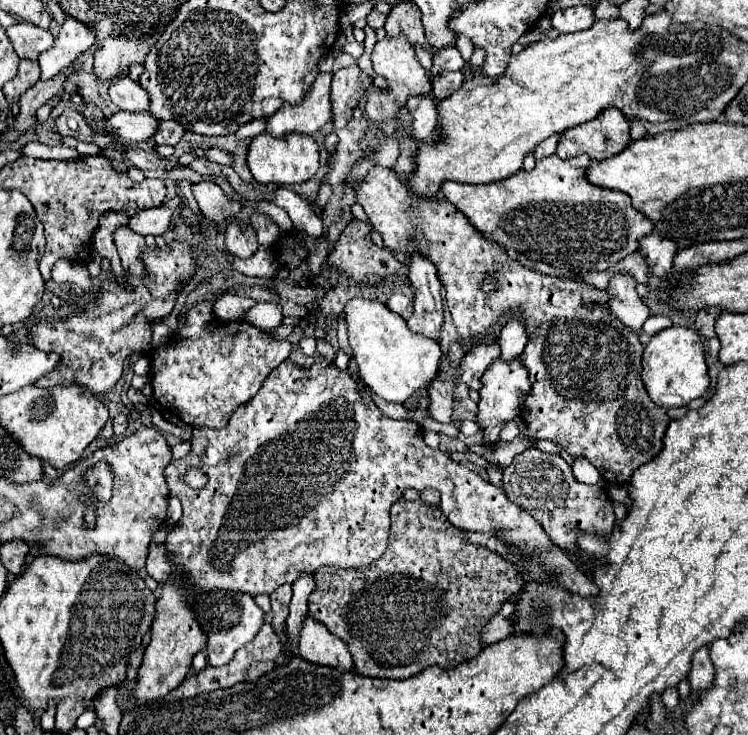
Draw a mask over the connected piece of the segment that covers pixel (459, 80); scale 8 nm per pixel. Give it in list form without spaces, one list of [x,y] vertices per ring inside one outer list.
[[[440,72],[434,78],[434,98],[444,100],[464,84],[464,74],[462,72]]]

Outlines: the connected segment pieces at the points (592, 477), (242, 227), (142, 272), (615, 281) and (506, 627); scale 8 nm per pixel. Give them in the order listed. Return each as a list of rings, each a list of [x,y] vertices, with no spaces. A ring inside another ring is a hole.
[[[574,458],[574,462],[572,462],[572,472],[574,472],[574,476],[576,476],[580,482],[584,482],[584,484],[598,484],[598,482],[602,480],[600,472],[598,472],[598,470],[592,466],[592,462],[586,460],[586,458]]]
[[[234,220],[228,222],[224,244],[226,244],[230,254],[234,254],[238,258],[244,258],[244,260],[254,256],[256,250],[258,250],[256,232],[250,226],[246,226],[246,224],[236,224]]]
[[[122,226],[116,230],[114,234],[114,244],[118,248],[118,254],[122,258],[122,266],[128,274],[132,276],[138,276],[138,278],[144,278],[148,272],[146,272],[146,266],[142,264],[142,252],[146,248],[146,242],[144,242],[144,236],[132,232],[128,226]]]
[[[618,274],[610,280],[608,294],[610,294],[610,300],[608,300],[610,310],[614,312],[614,316],[624,326],[632,328],[632,332],[642,334],[642,324],[650,316],[650,310],[644,304],[644,300],[636,294],[636,280],[630,276]]]
[[[496,614],[496,616],[492,616],[490,622],[482,628],[480,642],[482,642],[482,646],[486,648],[486,646],[490,646],[490,644],[496,644],[496,642],[508,638],[512,632],[514,632],[514,626],[510,624],[510,620],[504,618],[504,616],[500,616],[500,614]]]

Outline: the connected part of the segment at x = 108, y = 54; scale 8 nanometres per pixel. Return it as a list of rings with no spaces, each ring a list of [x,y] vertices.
[[[108,38],[94,54],[94,76],[104,84],[112,84],[112,80],[126,76],[132,64],[142,64],[148,52],[150,42],[126,42],[126,38]]]

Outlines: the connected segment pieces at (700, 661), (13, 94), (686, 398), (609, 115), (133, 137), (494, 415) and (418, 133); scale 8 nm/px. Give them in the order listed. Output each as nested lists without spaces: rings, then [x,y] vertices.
[[[702,646],[692,656],[692,668],[690,668],[688,682],[690,682],[692,692],[696,692],[696,694],[712,688],[712,684],[714,684],[714,664],[710,662],[708,646]]]
[[[22,60],[22,62],[20,62],[20,68],[18,68],[18,74],[16,74],[8,84],[4,84],[2,92],[6,94],[8,100],[18,98],[18,96],[22,96],[28,88],[32,88],[32,86],[38,82],[38,78],[40,78],[38,64]]]
[[[670,326],[656,332],[644,348],[642,382],[654,404],[662,408],[680,408],[686,406],[690,400],[700,398],[706,392],[710,378],[706,368],[704,344],[698,332],[684,326]]]
[[[606,108],[594,120],[562,132],[556,156],[566,160],[588,154],[592,160],[604,160],[622,152],[628,142],[630,126],[626,116],[618,108]]]
[[[116,112],[108,118],[86,118],[86,124],[94,132],[116,134],[130,142],[144,142],[150,140],[156,132],[156,118],[152,114],[130,114],[130,112]]]
[[[498,358],[482,376],[482,390],[480,390],[480,402],[478,402],[478,416],[476,422],[484,432],[484,444],[486,446],[494,446],[496,442],[500,442],[500,430],[502,430],[502,422],[504,420],[512,420],[518,416],[520,406],[522,406],[522,398],[526,396],[526,392],[530,390],[530,380],[526,374],[526,368],[522,366],[522,362],[516,358],[514,362],[506,362],[502,358]]]
[[[410,98],[406,102],[406,108],[412,116],[412,136],[422,140],[432,140],[434,126],[438,126],[438,114],[436,114],[436,100],[430,98]]]

